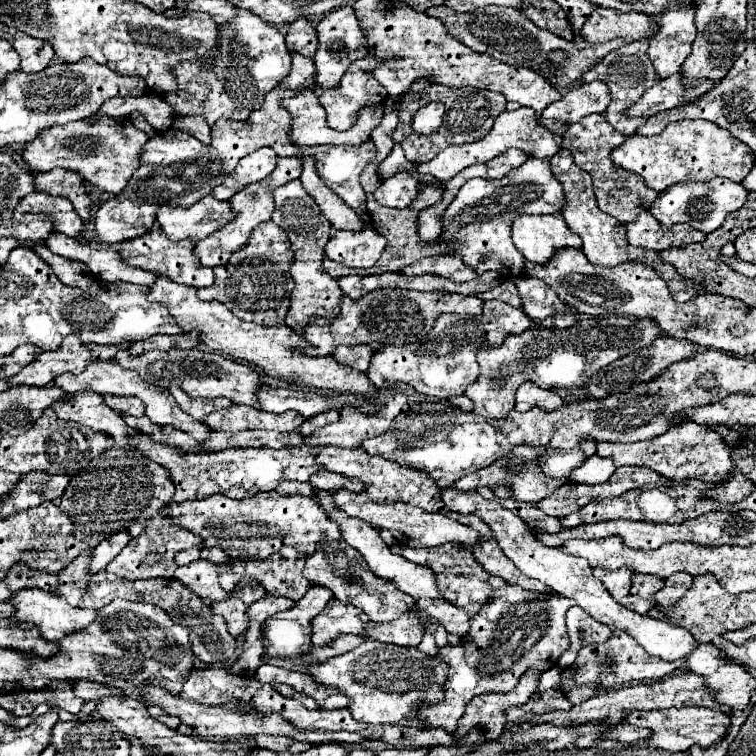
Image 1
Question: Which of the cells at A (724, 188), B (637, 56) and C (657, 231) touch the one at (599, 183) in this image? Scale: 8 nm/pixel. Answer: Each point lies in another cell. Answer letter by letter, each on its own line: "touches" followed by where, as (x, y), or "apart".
A: touches (652, 201)
B: touches (613, 126)
C: touches (636, 216)

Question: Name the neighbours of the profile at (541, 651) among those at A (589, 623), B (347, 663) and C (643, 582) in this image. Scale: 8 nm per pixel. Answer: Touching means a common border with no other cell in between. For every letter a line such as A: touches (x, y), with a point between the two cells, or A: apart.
A: touches (567, 633)
B: touches (442, 685)
C: apart

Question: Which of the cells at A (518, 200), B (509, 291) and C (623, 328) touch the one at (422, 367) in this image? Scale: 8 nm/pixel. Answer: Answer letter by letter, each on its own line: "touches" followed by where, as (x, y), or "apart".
A: apart
B: touches (503, 302)
C: touches (493, 345)

